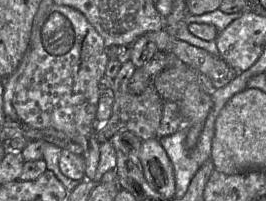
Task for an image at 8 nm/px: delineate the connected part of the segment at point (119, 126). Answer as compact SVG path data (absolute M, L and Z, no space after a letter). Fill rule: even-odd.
M131 61L125 62L121 65L115 78L112 79L112 90L114 94L112 114L109 120L97 129L97 140L100 144L107 142L114 134L120 131L132 132L141 141L156 137L165 101L156 91L153 79L141 94L135 95L129 91L129 80L135 70L136 66Z

